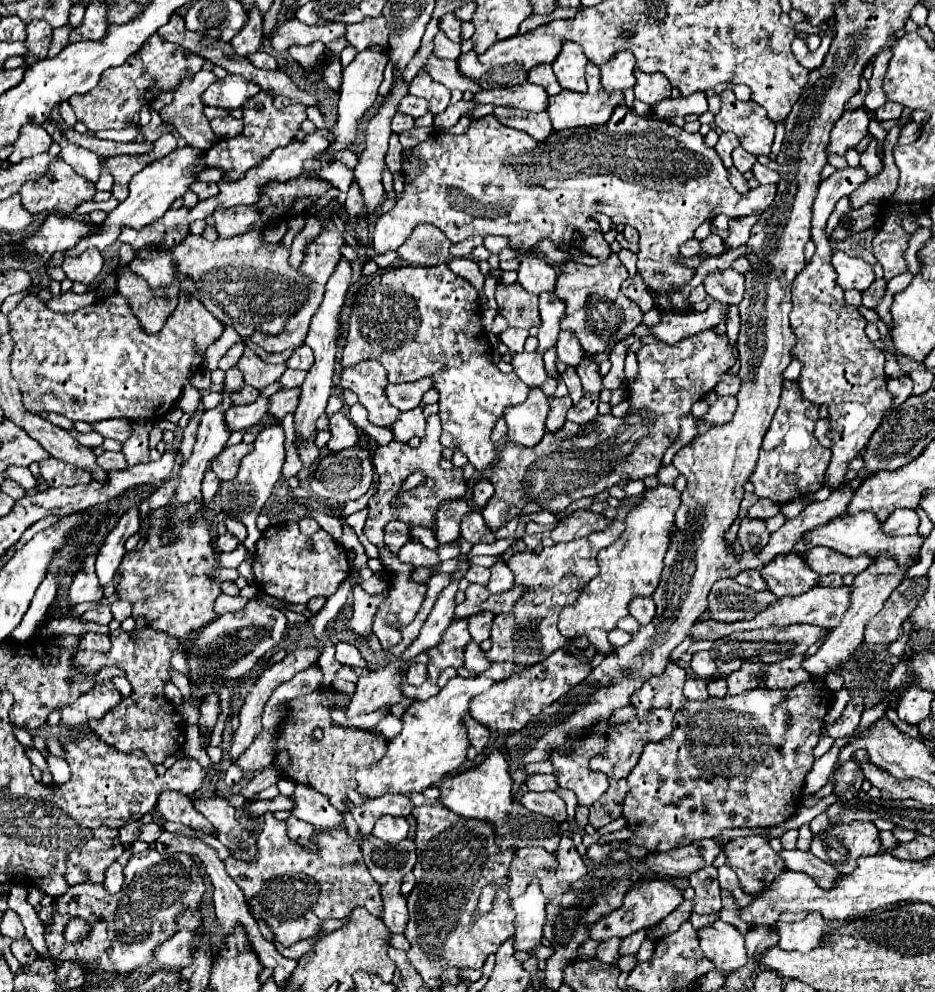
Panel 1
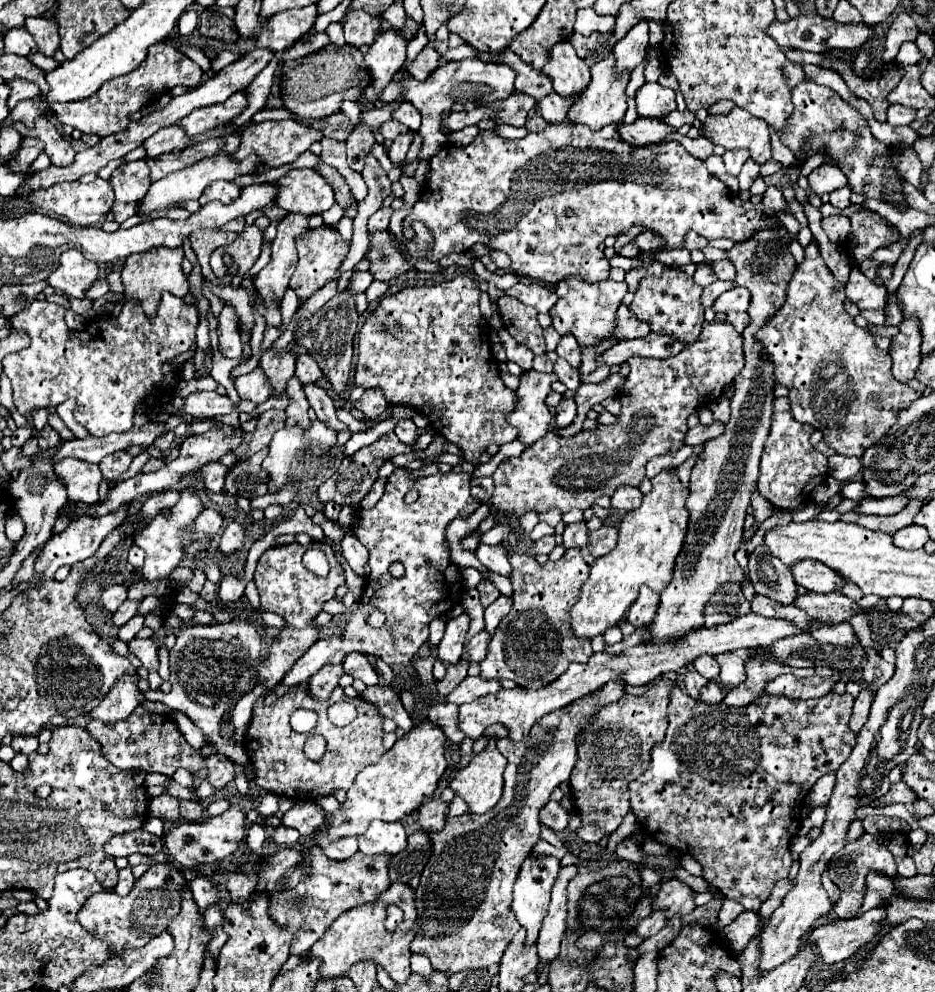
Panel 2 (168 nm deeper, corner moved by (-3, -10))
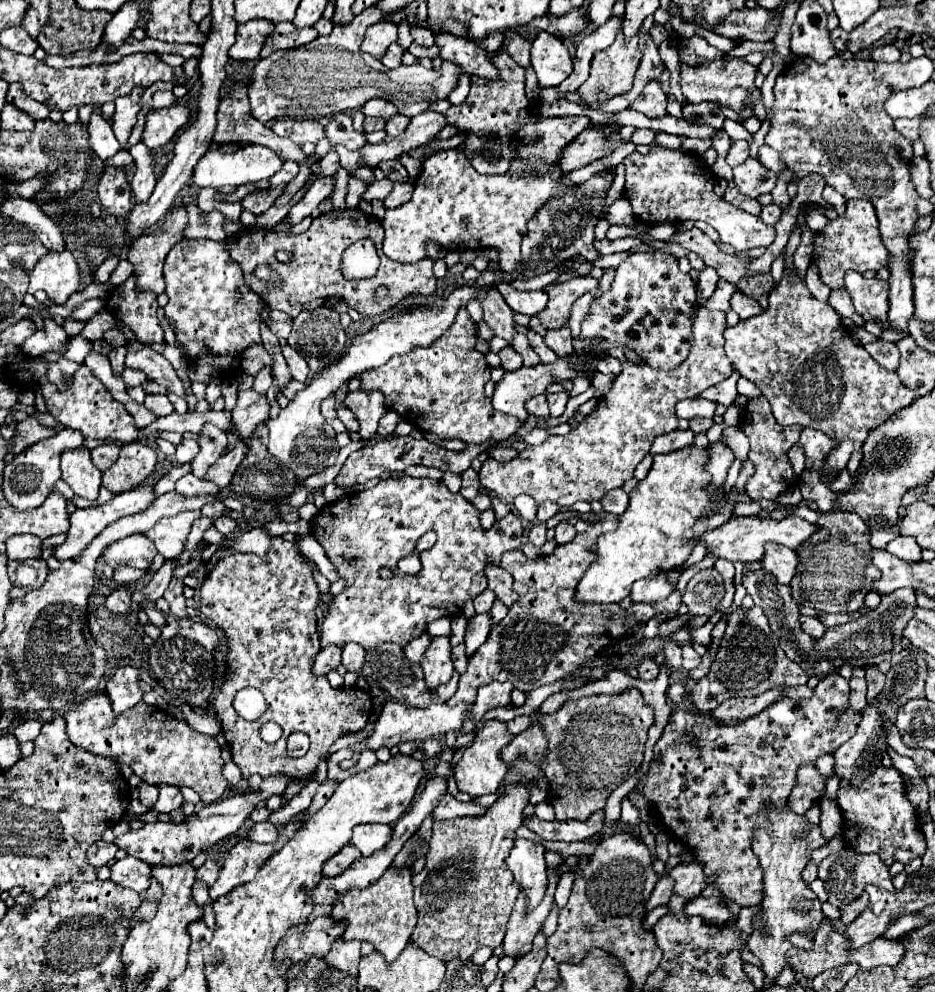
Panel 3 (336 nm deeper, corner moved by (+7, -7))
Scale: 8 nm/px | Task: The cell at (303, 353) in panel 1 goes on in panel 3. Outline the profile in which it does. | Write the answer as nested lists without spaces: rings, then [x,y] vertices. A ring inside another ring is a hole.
[[[285,345],[283,349],[281,349],[281,353],[283,353],[283,357],[285,357],[285,361],[287,361],[287,365],[289,365],[289,371],[291,371],[291,375],[293,375],[293,379],[297,379],[297,381],[307,381],[307,377],[309,377],[309,367],[307,367],[307,361],[293,349],[293,347],[289,347],[289,345]]]

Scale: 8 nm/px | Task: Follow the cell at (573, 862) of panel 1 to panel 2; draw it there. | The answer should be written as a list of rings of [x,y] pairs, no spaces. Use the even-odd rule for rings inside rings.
[[[565,866],[559,870],[557,882],[553,886],[549,912],[543,920],[543,928],[537,938],[537,952],[539,952],[539,964],[551,962],[559,954],[561,938],[567,930],[567,884],[577,876],[577,866]]]

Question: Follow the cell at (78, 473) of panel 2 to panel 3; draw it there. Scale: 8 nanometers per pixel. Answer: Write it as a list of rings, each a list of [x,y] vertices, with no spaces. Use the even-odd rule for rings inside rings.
[[[87,447],[65,451],[61,457],[63,481],[75,491],[75,495],[95,501],[101,489],[101,471],[93,465]]]

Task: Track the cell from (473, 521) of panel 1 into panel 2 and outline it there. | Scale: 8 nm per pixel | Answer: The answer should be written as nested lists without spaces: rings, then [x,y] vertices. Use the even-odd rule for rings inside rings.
[[[479,542],[475,554],[477,554],[479,562],[481,562],[485,568],[489,568],[489,570],[493,570],[493,572],[499,572],[499,574],[503,574],[503,576],[509,576],[511,564],[509,564],[507,552],[505,552],[505,548],[503,548],[501,544],[497,544],[497,546],[487,546],[487,544]]]

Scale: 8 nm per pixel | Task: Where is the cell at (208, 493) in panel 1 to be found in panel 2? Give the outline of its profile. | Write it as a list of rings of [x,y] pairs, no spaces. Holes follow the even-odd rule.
[[[211,462],[211,464],[203,466],[203,468],[201,468],[201,474],[203,474],[205,488],[207,488],[211,494],[223,490],[223,482],[225,482],[227,468],[225,468],[221,462]]]

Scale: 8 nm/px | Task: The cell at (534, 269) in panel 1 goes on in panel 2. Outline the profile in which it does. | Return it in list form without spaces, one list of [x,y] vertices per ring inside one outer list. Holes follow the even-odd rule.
[[[541,282],[515,284],[513,288],[505,290],[505,294],[519,298],[523,304],[533,306],[537,312],[549,312],[551,306],[557,302],[557,294],[553,290],[547,290]]]

